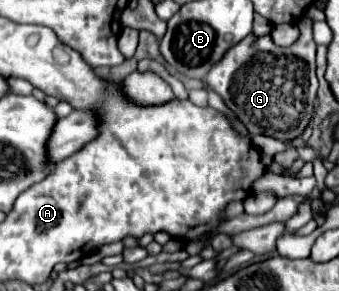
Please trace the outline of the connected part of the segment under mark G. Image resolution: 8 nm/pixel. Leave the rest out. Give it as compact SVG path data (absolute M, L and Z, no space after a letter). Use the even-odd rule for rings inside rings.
M302 17L298 41L290 47L276 47L270 37L244 37L226 51L226 57L210 69L208 89L218 93L226 107L242 121L250 135L270 135L288 143L304 133L316 111L316 43L312 39L312 21Z

